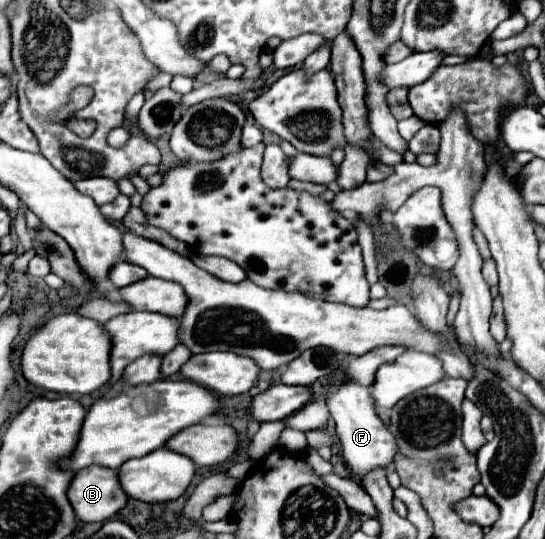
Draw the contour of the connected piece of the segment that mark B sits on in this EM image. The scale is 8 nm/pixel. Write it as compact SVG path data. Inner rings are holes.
M85 467L77 471L69 483L67 497L81 523L107 521L127 503L117 471L105 467Z

